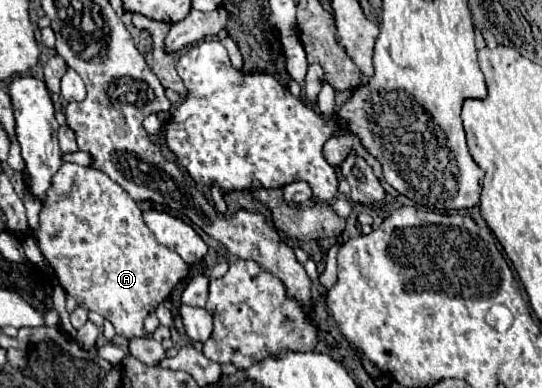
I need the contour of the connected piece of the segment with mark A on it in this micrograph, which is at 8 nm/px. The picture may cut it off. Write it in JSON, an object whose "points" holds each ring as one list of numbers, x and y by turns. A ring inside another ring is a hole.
{"points":[[62,163,62,167,52,175,46,199,42,201,36,239,40,251,50,261,64,291,72,295,84,309,110,319,116,333,126,339,146,337,146,315,172,293,174,285,180,279,188,275,188,265,184,263,184,259,154,241,154,235,146,229,146,223,142,221,142,211,138,203,106,173,94,167]]}

